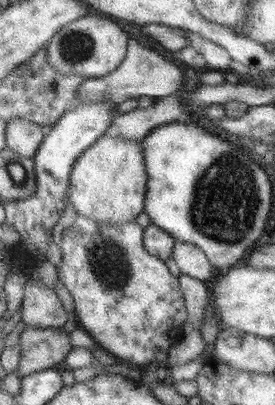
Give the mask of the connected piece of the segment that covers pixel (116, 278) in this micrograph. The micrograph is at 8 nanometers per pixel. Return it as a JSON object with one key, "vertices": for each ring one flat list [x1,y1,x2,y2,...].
{"vertices":[[84,216,75,217,75,224,63,233,62,243,60,244,60,252,62,253,62,265,57,269,60,282,67,288,67,292,71,293,74,299,74,311,76,312,77,323,89,332,95,343,99,347,105,349,113,357,121,362,127,363,129,366,138,364,149,364,150,362,165,362,169,356,169,350,173,346,173,342,178,339,182,332,182,326,187,322,187,310,183,292,181,292,179,278,169,272,167,265,163,260,159,260,155,256,151,256,144,247,143,242,144,228,137,221,124,222,123,224,99,224,90,218]]}

